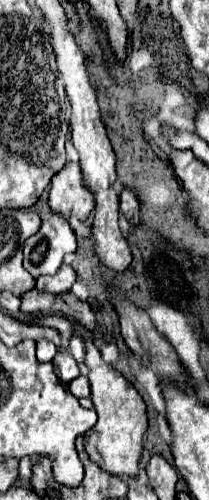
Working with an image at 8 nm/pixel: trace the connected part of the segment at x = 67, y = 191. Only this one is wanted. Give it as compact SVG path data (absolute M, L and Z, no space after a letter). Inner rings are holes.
M70 163L58 175L54 175L50 187L52 189L48 195L48 207L52 209L52 213L62 215L64 219L88 219L94 209L94 195L84 189L78 163Z

